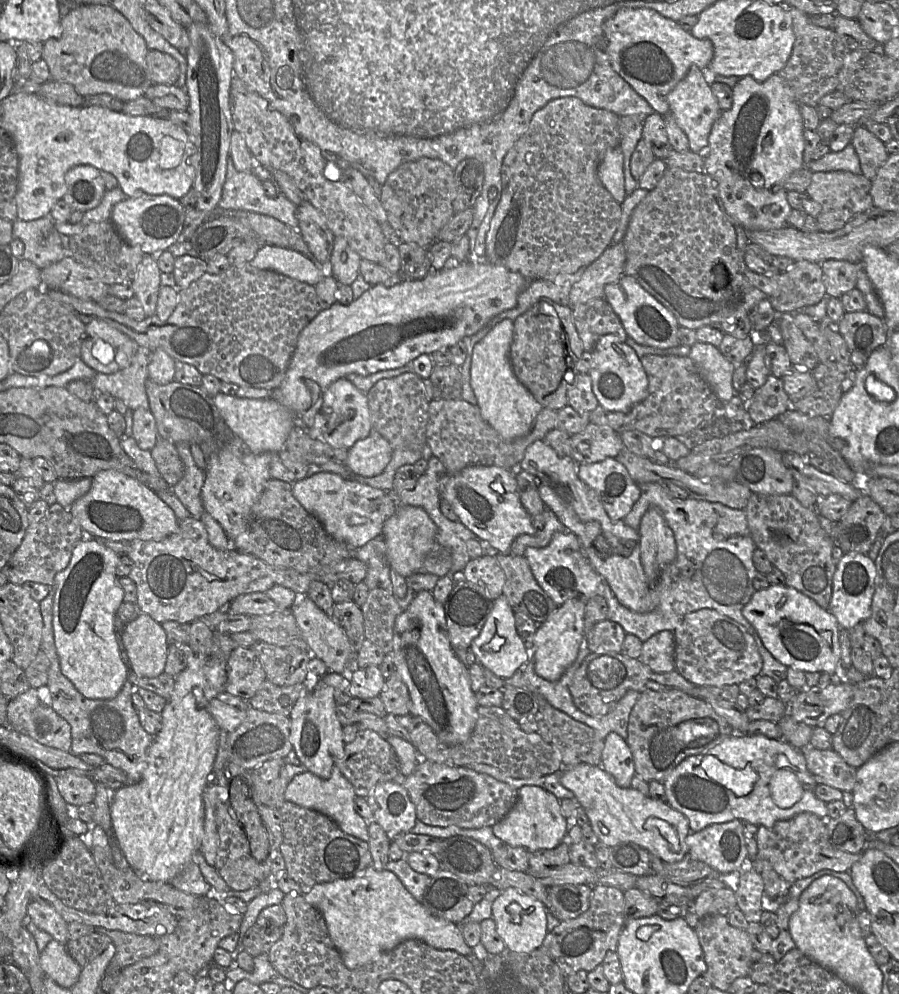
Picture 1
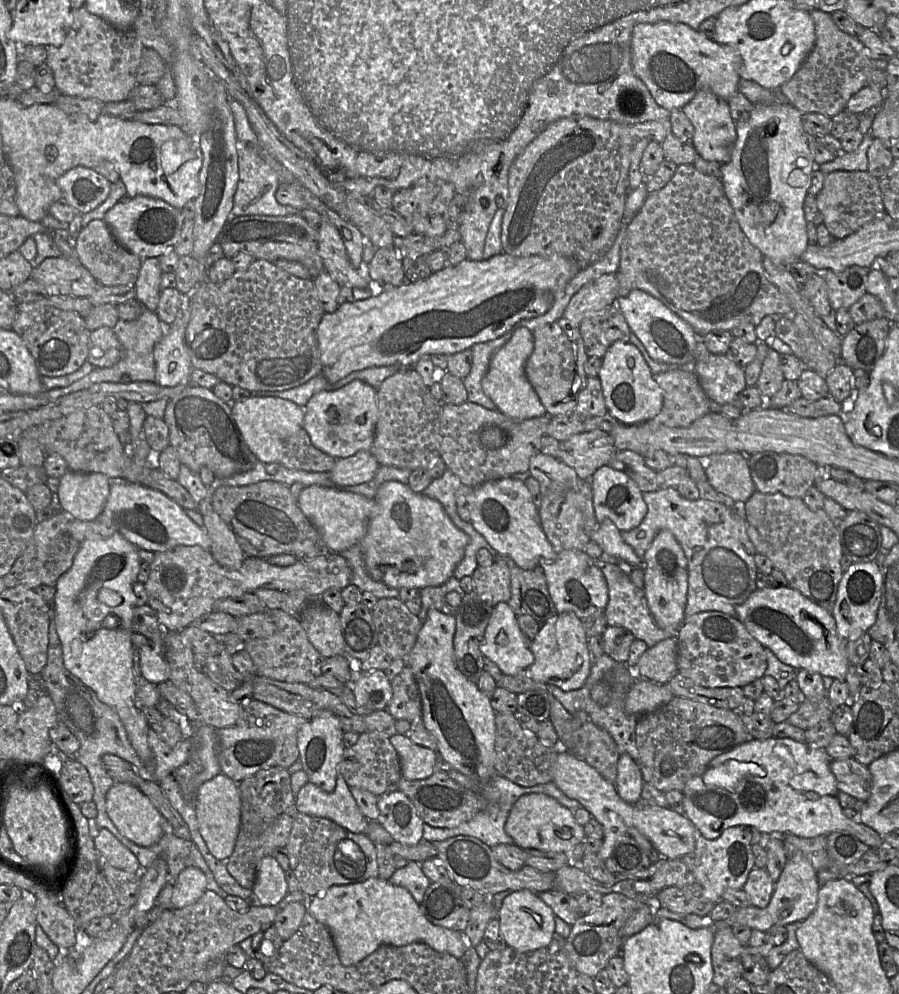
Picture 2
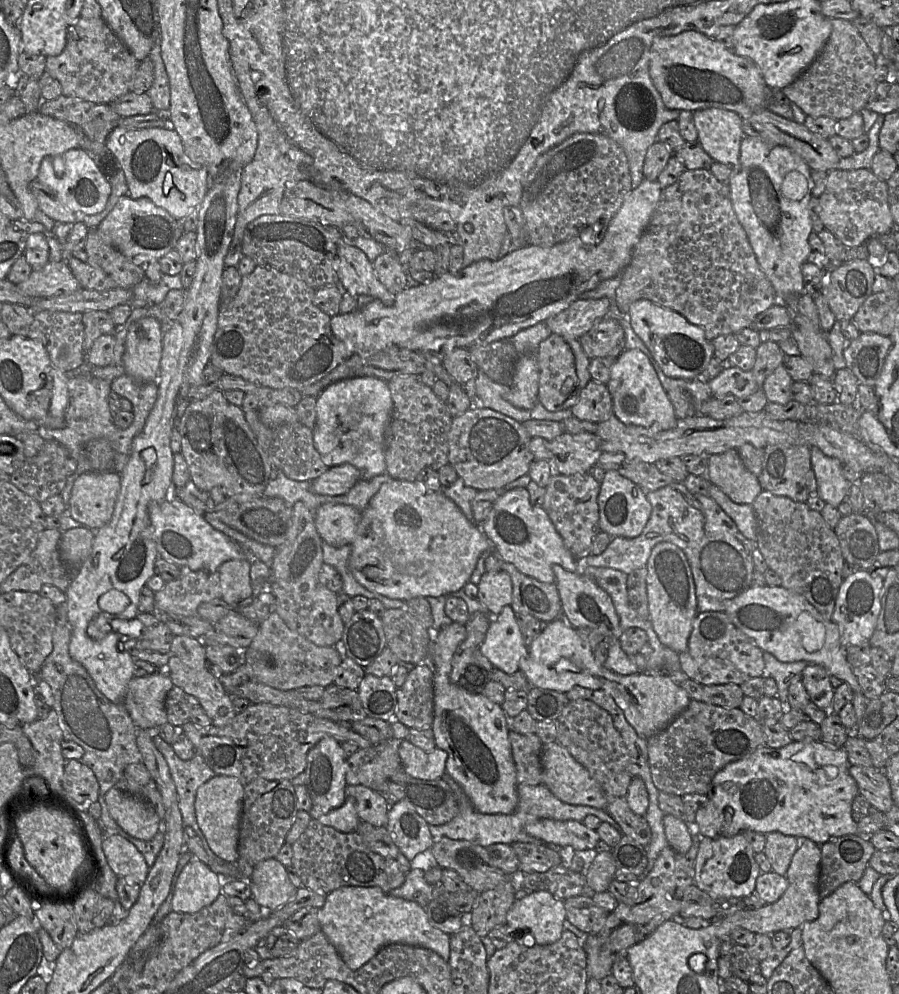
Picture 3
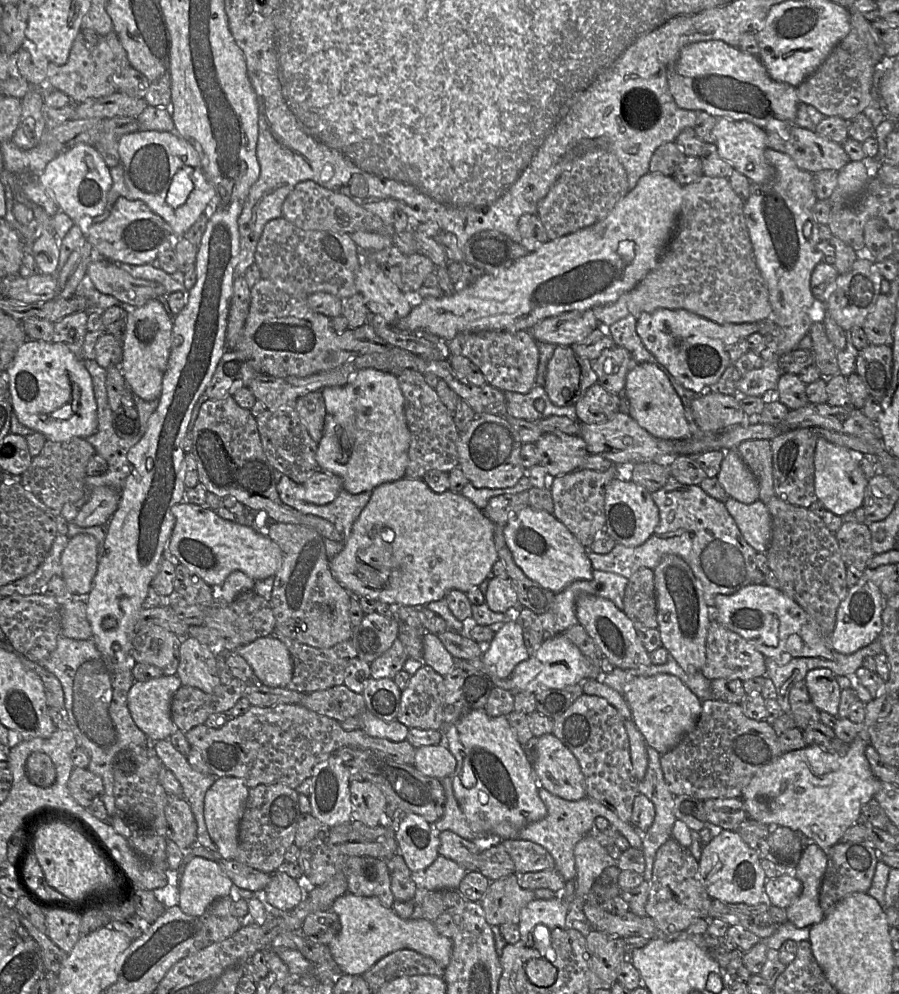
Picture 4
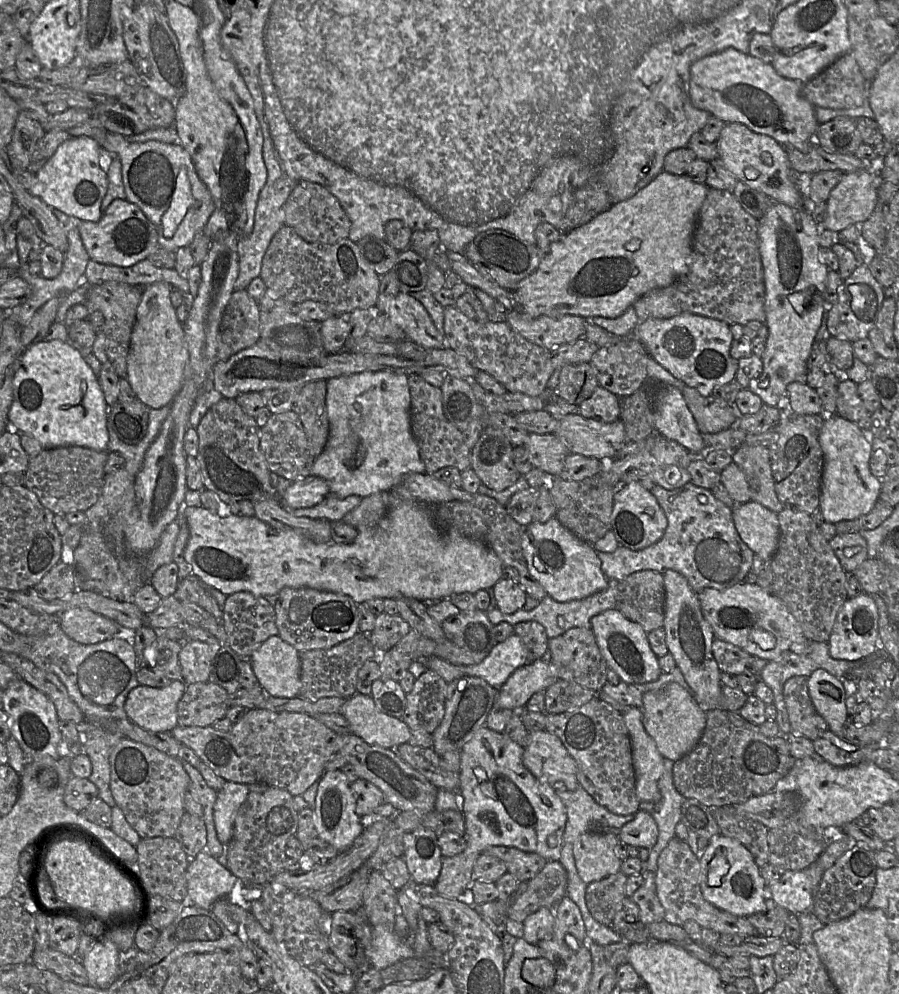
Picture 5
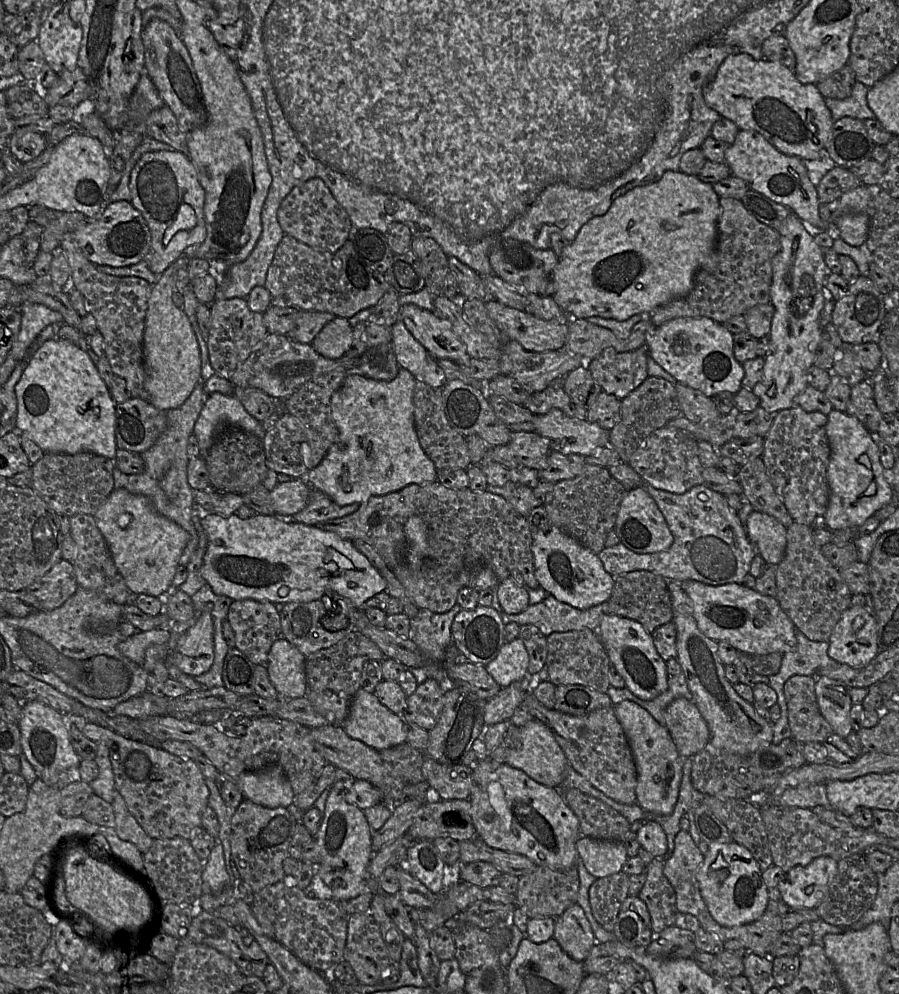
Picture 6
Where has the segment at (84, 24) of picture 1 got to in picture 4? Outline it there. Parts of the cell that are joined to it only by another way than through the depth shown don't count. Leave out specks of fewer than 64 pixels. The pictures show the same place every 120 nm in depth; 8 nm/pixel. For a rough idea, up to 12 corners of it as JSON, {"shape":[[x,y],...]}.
{"shape":[[81,29],[45,85],[82,103],[117,92],[128,65],[114,32]]}

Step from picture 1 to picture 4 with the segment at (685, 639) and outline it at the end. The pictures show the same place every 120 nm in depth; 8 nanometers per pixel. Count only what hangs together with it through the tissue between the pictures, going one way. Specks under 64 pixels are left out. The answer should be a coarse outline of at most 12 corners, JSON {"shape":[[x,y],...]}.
{"shape":[[712,618],[702,675],[765,676],[765,656]]}

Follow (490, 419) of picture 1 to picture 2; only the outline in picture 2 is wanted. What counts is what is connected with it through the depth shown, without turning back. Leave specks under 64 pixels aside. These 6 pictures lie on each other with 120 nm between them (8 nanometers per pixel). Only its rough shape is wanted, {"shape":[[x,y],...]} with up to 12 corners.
{"shape":[[516,325],[482,380],[496,409],[515,421],[547,414],[525,364],[534,349]]}

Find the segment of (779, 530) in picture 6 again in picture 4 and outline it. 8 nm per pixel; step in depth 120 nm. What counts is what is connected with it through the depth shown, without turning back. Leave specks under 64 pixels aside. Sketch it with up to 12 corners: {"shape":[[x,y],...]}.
{"shape":[[759,499],[724,504],[744,540],[766,553],[772,518]]}

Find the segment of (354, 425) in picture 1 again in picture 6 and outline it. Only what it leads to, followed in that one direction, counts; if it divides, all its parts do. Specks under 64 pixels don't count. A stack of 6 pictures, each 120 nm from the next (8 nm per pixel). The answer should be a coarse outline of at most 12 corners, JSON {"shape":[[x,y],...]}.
{"shape":[[348,374],[338,441],[305,480],[362,504],[437,469],[414,425],[415,378]]}

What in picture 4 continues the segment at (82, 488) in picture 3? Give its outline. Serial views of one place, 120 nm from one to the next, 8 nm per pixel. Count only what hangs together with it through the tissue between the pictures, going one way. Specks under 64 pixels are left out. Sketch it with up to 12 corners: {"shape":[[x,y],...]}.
{"shape":[[108,486],[95,487],[72,521],[106,525],[120,502]]}

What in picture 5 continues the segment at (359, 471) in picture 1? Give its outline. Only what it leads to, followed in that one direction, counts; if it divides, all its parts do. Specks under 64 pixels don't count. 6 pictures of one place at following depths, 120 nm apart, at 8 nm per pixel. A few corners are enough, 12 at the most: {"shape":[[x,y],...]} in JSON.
{"shape":[[309,475],[292,482],[280,500],[287,509],[308,508],[329,493]]}

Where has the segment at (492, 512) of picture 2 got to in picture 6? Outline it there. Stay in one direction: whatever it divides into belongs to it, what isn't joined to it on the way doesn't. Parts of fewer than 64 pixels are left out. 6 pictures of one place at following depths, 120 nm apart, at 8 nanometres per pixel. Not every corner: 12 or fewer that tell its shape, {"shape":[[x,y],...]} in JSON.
{"shape":[[557,527],[532,542],[535,576],[558,601],[609,601],[615,578]]}

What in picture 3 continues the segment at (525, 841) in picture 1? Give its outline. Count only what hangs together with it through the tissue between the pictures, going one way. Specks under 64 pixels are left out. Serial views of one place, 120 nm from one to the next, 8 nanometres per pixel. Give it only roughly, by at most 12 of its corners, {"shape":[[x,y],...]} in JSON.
{"shape":[[542,818],[525,830],[546,844],[594,849],[596,830],[575,820]]}

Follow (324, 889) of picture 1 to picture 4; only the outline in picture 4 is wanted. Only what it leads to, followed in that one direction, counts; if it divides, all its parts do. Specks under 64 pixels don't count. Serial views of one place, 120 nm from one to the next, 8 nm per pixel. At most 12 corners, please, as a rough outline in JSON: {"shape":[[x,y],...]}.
{"shape":[[345,893],[330,909],[340,973],[362,976],[410,949],[443,969],[452,940],[424,918],[402,919],[377,897]]}

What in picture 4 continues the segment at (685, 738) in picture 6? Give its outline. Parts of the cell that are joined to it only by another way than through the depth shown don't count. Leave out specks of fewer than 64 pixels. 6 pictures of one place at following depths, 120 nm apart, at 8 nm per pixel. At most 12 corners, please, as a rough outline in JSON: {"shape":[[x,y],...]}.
{"shape":[[672,674],[635,677],[622,694],[661,755],[695,727],[702,701]]}

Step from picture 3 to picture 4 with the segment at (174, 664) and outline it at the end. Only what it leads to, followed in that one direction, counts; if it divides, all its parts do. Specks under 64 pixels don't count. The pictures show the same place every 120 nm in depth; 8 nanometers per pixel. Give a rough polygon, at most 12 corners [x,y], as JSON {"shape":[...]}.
{"shape":[[182,638],[176,675],[205,693],[221,684],[216,652]]}

